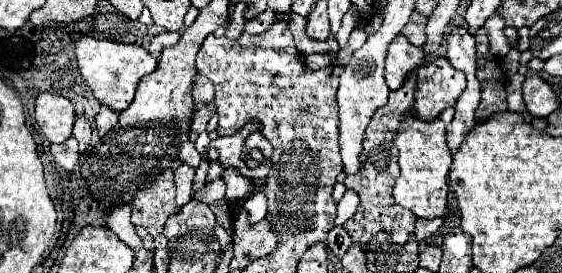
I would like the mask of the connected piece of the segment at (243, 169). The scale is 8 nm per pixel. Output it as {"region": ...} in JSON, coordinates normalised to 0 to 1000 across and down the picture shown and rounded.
{"region":[[[443,447],[436,454],[425,484],[411,491],[411,498],[393,498],[386,513],[379,513],[375,527],[390,549],[390,601],[397,615],[404,608],[418,608],[427,634],[445,656],[470,656],[480,630],[480,612],[475,601],[463,601],[454,619],[445,619],[432,586],[429,586],[429,564],[432,564],[432,535],[436,535],[436,513],[447,484],[457,484],[464,462],[461,447]]]}

